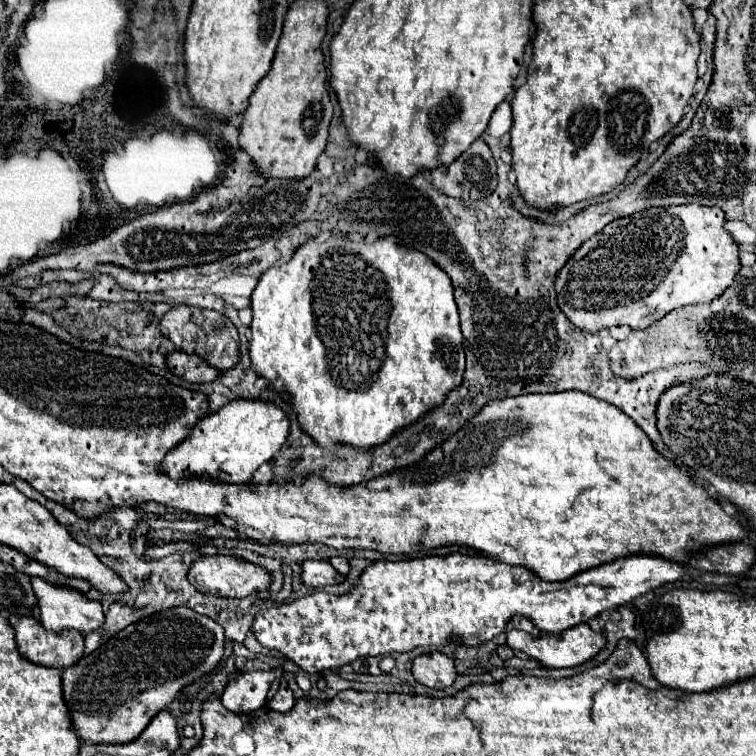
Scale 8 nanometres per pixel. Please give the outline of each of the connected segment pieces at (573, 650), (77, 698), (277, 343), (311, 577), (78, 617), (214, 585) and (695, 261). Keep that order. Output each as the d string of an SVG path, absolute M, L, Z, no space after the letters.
M588 623L576 625L574 629L562 631L558 635L546 635L546 637L538 637L538 639L530 637L524 631L510 631L508 633L508 647L528 653L532 659L540 661L546 667L576 667L576 665L582 665L588 659L592 659L604 645L606 645L606 637L602 633L592 631Z
M174 607L170 611L162 611L158 615L140 619L134 625L122 629L92 655L82 657L76 665L64 669L62 675L64 699L70 707L74 729L84 741L116 743L116 745L130 743L146 729L146 725L152 721L154 715L164 711L176 699L176 695L184 687L196 683L204 675L210 675L220 663L222 655L224 655L222 627L210 617L196 613L194 609Z
M330 237L324 243L318 243L316 239L306 241L290 261L270 267L258 281L254 293L252 293L252 339L250 339L250 359L252 369L268 379L270 387L280 391L282 399L292 403L292 409L298 415L298 423L306 435L314 439L314 443L322 445L326 451L336 451L342 445L370 451L382 443L386 443L394 433L400 429L406 429L410 423L418 421L418 417L426 415L428 411L440 407L446 399L446 395L458 387L464 379L466 369L466 355L462 345L462 331L458 323L458 307L454 303L454 289L450 279L442 273L442 269L424 253L418 253L416 249L406 249L396 243L394 237L382 237L370 245L364 241L354 243L348 237Z
M304 561L302 563L302 581L308 587L326 587L326 585L338 585L344 581L344 575L340 575L330 561Z
M32 577L32 585L34 591L38 595L38 607L40 607L40 623L48 629L48 631L62 631L62 629L76 629L82 635L96 631L98 627L102 627L104 623L104 613L102 613L102 605L100 601L88 599L84 593L78 593L74 589L68 587L58 587L58 585L50 585L48 581L40 579L40 577Z
M212 555L212 557L200 557L198 561L192 563L190 573L188 573L190 583L208 595L220 595L220 597L248 597L258 591L266 591L272 583L270 571L266 567L236 559L236 557L222 557L222 555Z
M678 205L652 207L640 215L612 221L588 239L556 277L556 297L564 315L582 331L600 331L614 325L646 329L678 307L708 303L720 297L740 271L738 243L724 229L726 217L720 207Z

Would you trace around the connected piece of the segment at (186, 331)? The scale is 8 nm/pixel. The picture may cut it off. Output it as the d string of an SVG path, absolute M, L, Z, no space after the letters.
M172 307L162 319L158 329L162 331L164 337L168 337L180 351L198 355L208 361L210 367L218 371L228 371L240 361L240 341L238 341L238 331L236 327L224 317L218 315L210 309L198 309L198 307Z

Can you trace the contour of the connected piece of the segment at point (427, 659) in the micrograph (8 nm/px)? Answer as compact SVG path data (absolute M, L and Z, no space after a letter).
M436 651L436 653L416 657L412 661L412 675L418 683L430 689L446 689L454 683L456 669L450 657Z

